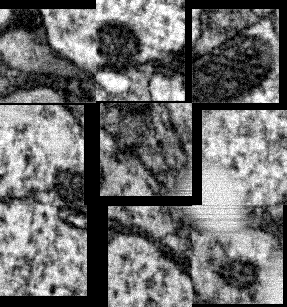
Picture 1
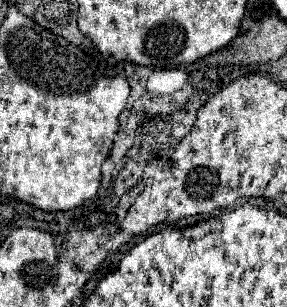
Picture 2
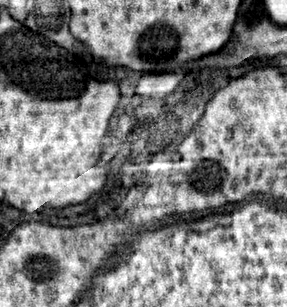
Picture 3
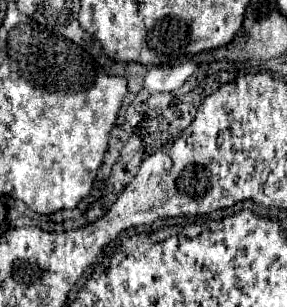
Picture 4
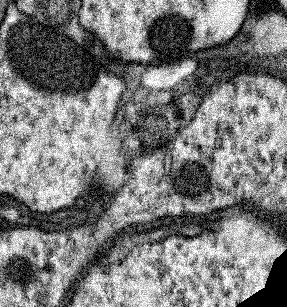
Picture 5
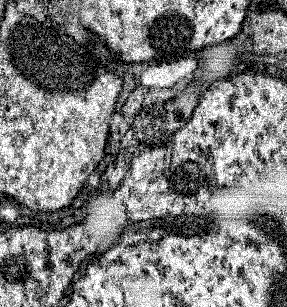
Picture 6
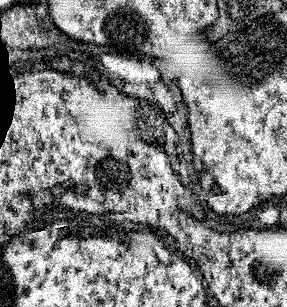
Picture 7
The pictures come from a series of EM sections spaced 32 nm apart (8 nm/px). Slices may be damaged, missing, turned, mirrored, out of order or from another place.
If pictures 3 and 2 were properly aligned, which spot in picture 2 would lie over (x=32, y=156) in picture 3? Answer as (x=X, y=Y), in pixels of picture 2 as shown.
(x=41, y=151)

